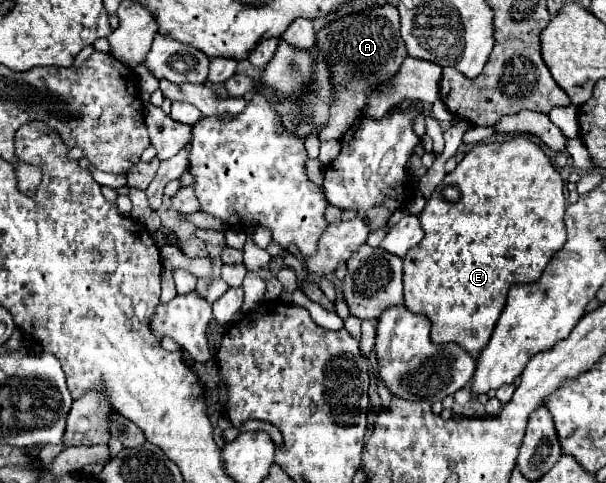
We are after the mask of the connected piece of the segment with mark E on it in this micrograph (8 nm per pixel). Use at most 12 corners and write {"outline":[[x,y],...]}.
{"outline":[[516,135],[434,189],[404,305],[480,353],[566,243],[564,179]]}

